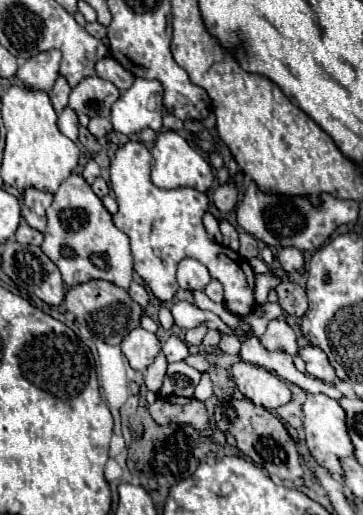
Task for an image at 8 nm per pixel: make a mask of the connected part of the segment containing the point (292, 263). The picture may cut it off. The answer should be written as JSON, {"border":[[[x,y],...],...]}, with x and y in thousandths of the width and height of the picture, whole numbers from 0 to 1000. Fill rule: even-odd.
{"border":[[[777,482],[766,489],[766,509],[788,528],[815,528],[837,517],[837,497],[815,482]]]}

